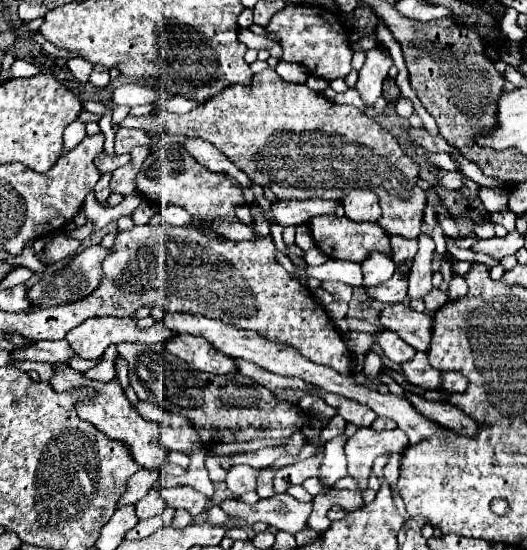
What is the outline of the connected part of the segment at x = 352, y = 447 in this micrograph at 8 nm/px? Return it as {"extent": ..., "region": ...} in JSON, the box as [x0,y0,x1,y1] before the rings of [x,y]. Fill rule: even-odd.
{"extent":[345,427,407,491],"region":[[[363,427],[345,443],[347,471],[351,477],[357,479],[359,489],[363,491],[367,489],[367,479],[371,475],[375,459],[385,453],[401,453],[405,447],[407,447],[407,437],[401,429],[375,433]]]}

